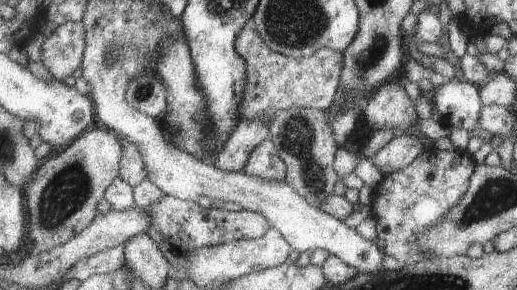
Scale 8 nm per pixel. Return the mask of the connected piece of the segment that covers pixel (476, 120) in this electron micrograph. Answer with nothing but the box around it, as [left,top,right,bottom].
[432,78,493,142]

